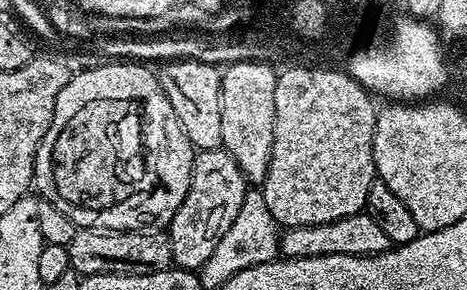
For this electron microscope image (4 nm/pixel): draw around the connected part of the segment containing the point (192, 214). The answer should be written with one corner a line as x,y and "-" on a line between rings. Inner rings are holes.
223,147
205,148
195,153
190,190
166,229
175,267
199,270
206,258
214,254
218,242
222,242
222,234
230,230
242,207
245,191
246,181
242,170

